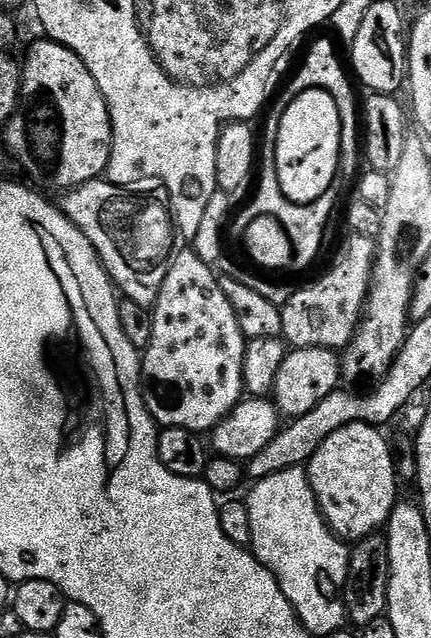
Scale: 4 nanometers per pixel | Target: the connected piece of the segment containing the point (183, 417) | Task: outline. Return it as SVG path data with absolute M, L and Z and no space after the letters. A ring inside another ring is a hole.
M193 250L178 251L168 261L161 278L157 300L151 305L151 342L143 349L143 376L153 387L153 396L161 408L152 409L158 425L182 428L198 434L212 433L241 404L246 395L245 349L247 337L233 318L233 311L221 292L221 280Z

